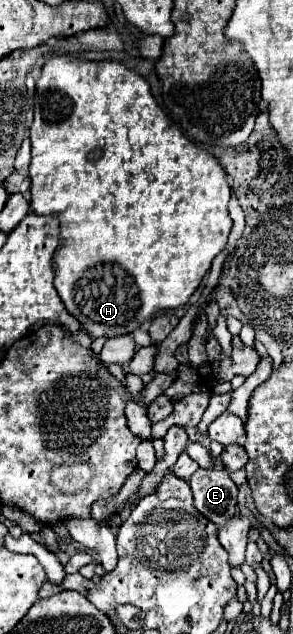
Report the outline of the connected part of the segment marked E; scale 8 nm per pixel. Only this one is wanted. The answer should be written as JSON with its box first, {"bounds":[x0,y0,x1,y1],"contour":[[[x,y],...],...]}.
{"bounds":[191,469,237,527],"contour":[[[197,469],[191,475],[195,507],[201,515],[223,527],[237,513],[237,485],[225,469]]]}

